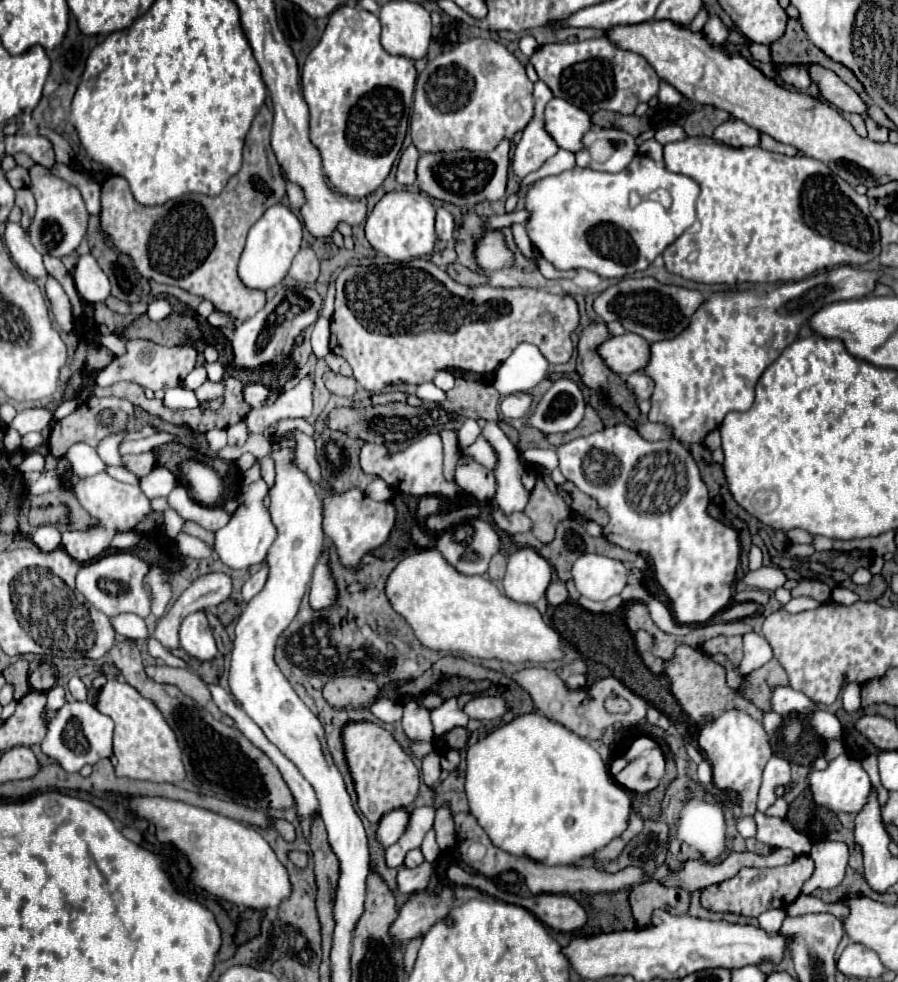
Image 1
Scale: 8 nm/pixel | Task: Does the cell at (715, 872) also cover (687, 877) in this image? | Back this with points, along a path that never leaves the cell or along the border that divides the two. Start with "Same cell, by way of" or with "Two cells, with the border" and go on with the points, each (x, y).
Same cell, by way of (701, 873)

